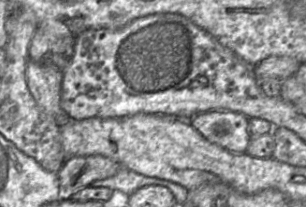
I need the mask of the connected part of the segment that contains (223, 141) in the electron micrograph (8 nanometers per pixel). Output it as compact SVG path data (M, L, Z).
M213 110L191 119L191 125L209 142L232 153L246 153L249 142L249 118L227 111Z

